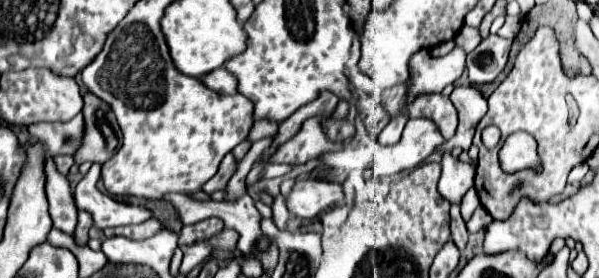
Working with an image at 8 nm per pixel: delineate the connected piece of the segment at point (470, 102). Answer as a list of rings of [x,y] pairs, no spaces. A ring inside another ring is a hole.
[[[472,86],[454,88],[454,92],[450,94],[450,100],[458,110],[460,124],[458,124],[456,134],[450,140],[446,140],[436,152],[446,152],[446,150],[452,150],[456,146],[462,150],[468,150],[472,144],[476,124],[486,114],[486,98]]]

